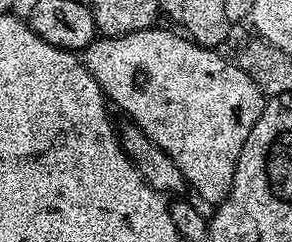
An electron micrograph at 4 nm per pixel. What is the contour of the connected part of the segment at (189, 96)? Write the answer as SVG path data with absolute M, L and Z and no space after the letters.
M155 25L143 31L133 31L127 35L112 37L111 39L105 37L95 38L94 42L84 52L84 62L87 69L92 73L92 77L96 77L96 81L100 85L102 92L106 94L107 100L115 108L118 106L126 114L125 118L129 122L136 124L149 139L156 145L160 145L160 149L164 149L164 153L168 153L168 157L172 157L174 164L180 169L182 175L185 176L187 184L192 188L192 191L194 187L195 193L199 195L197 198L203 204L206 202L210 203L209 205L217 205L230 192L238 158L244 149L244 141L248 141L248 133L252 133L252 125L256 125L256 121L260 117L264 106L264 96L262 90L256 85L256 81L252 81L252 77L248 73L244 73L244 69L240 69L237 62L231 61L229 58L226 60L224 56L218 55L222 53L219 53L217 50L202 47L185 34L179 33L177 30L175 31L165 31L162 25Z

